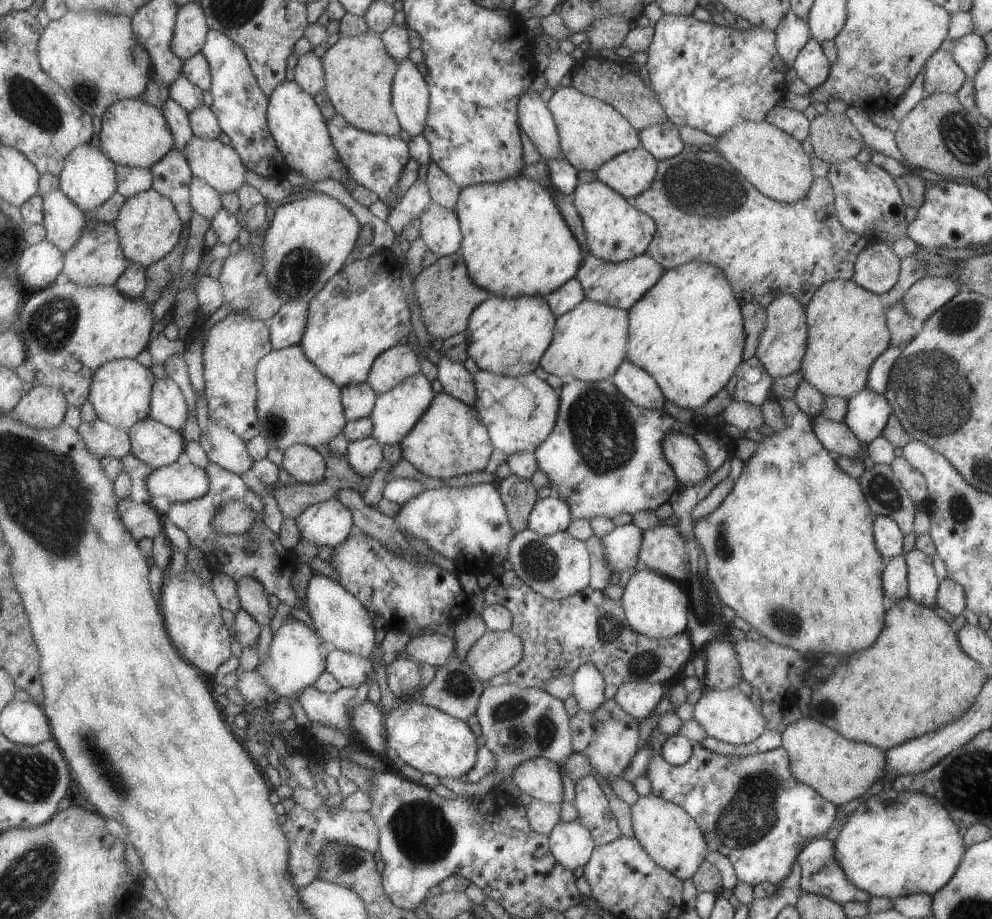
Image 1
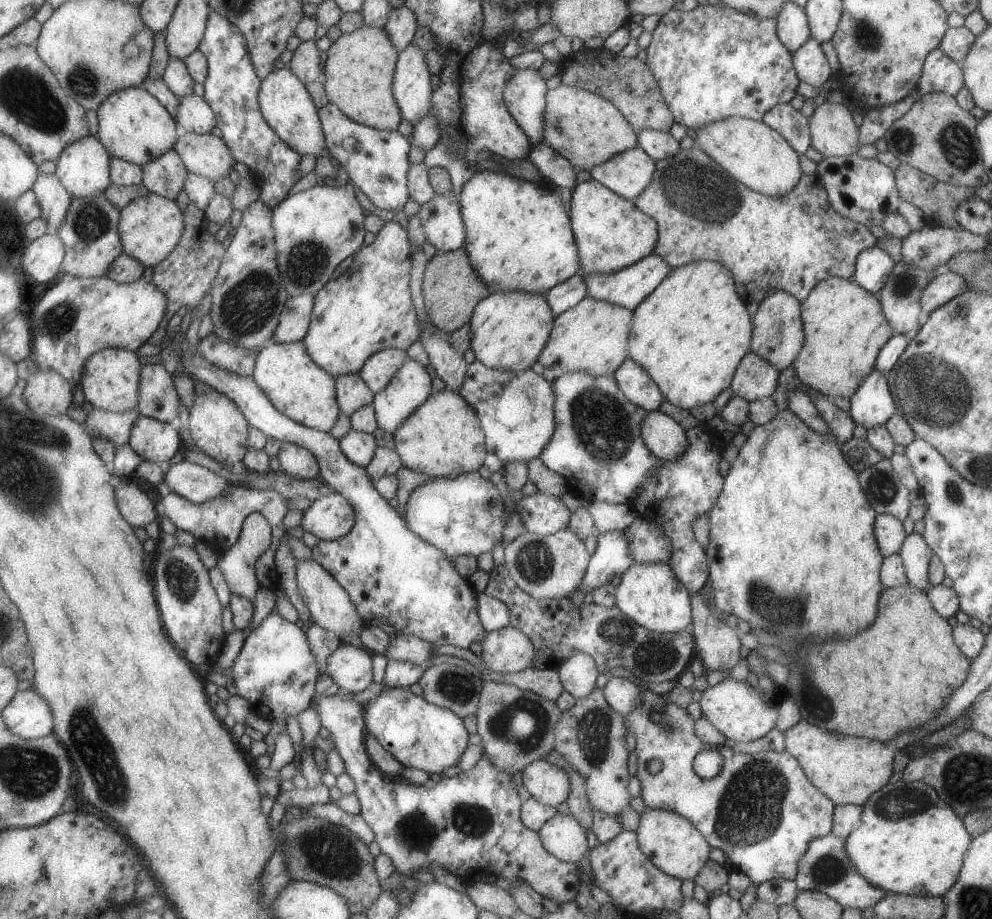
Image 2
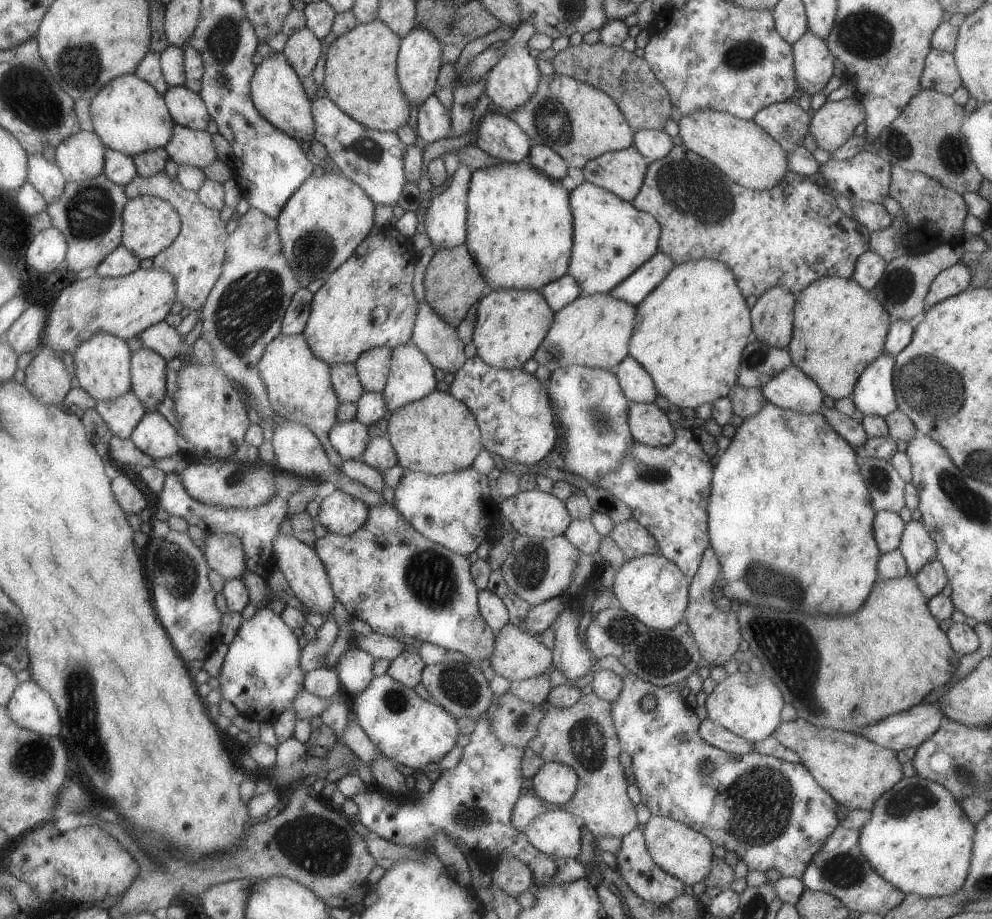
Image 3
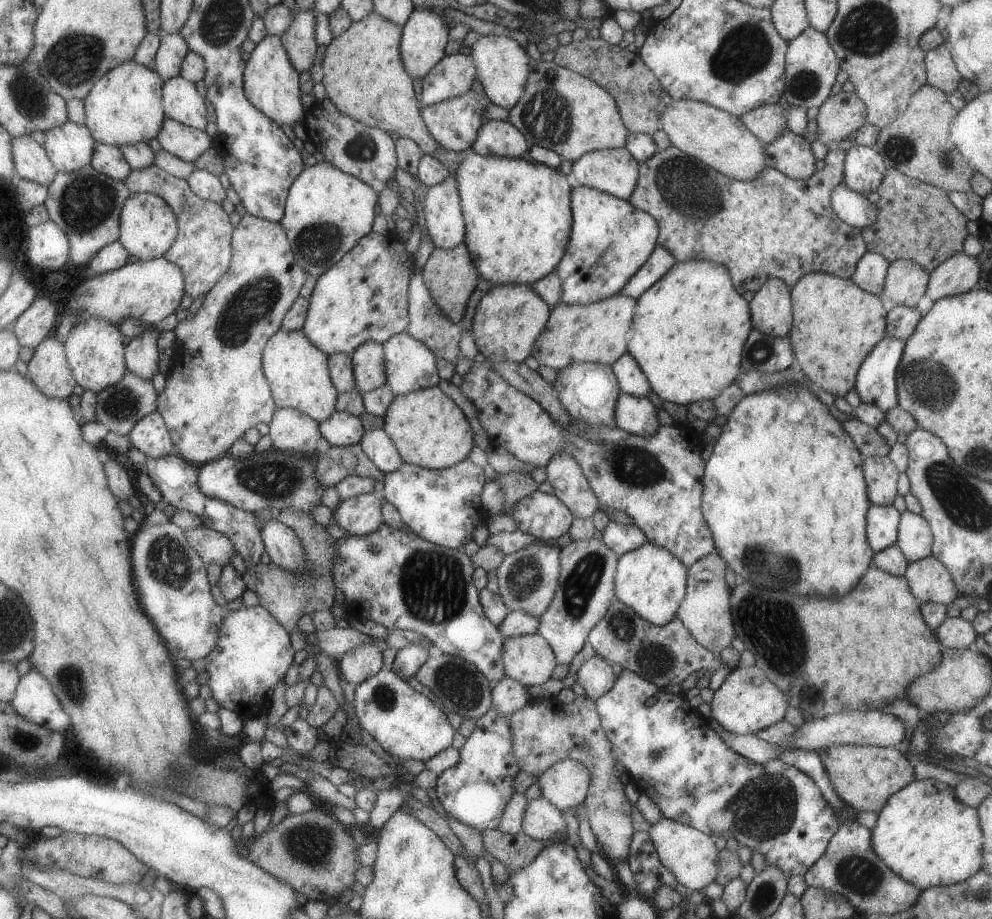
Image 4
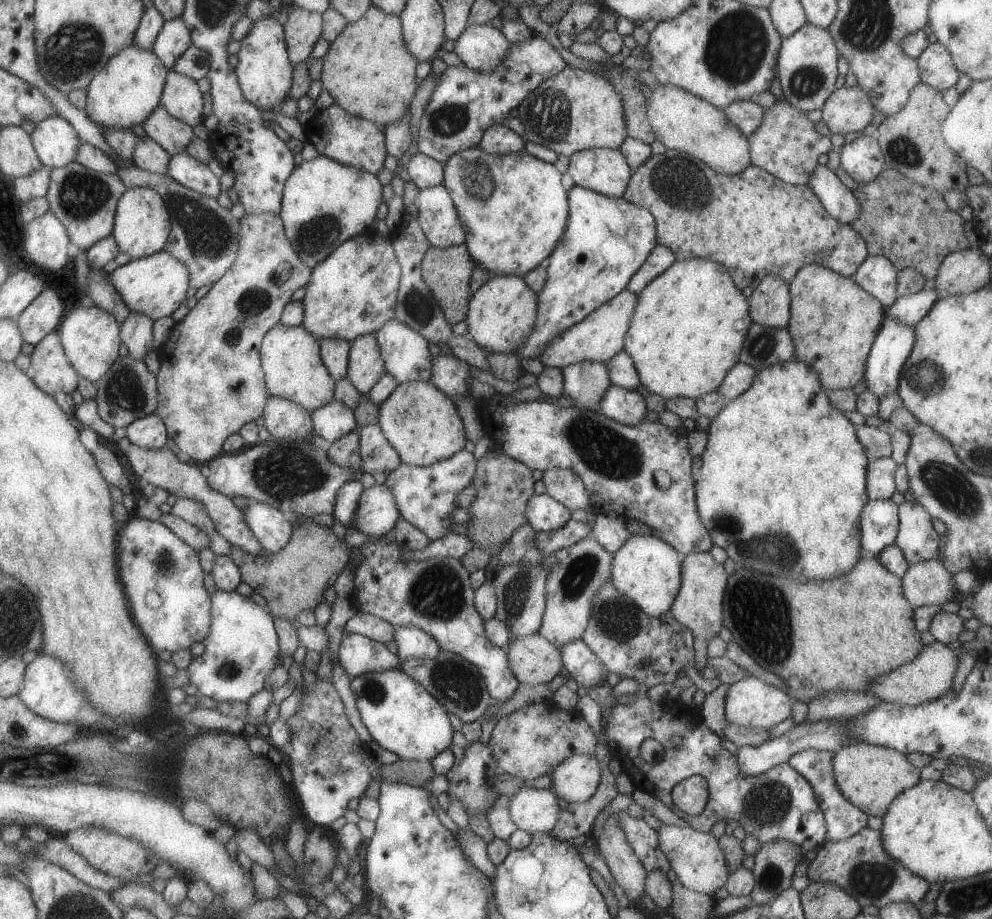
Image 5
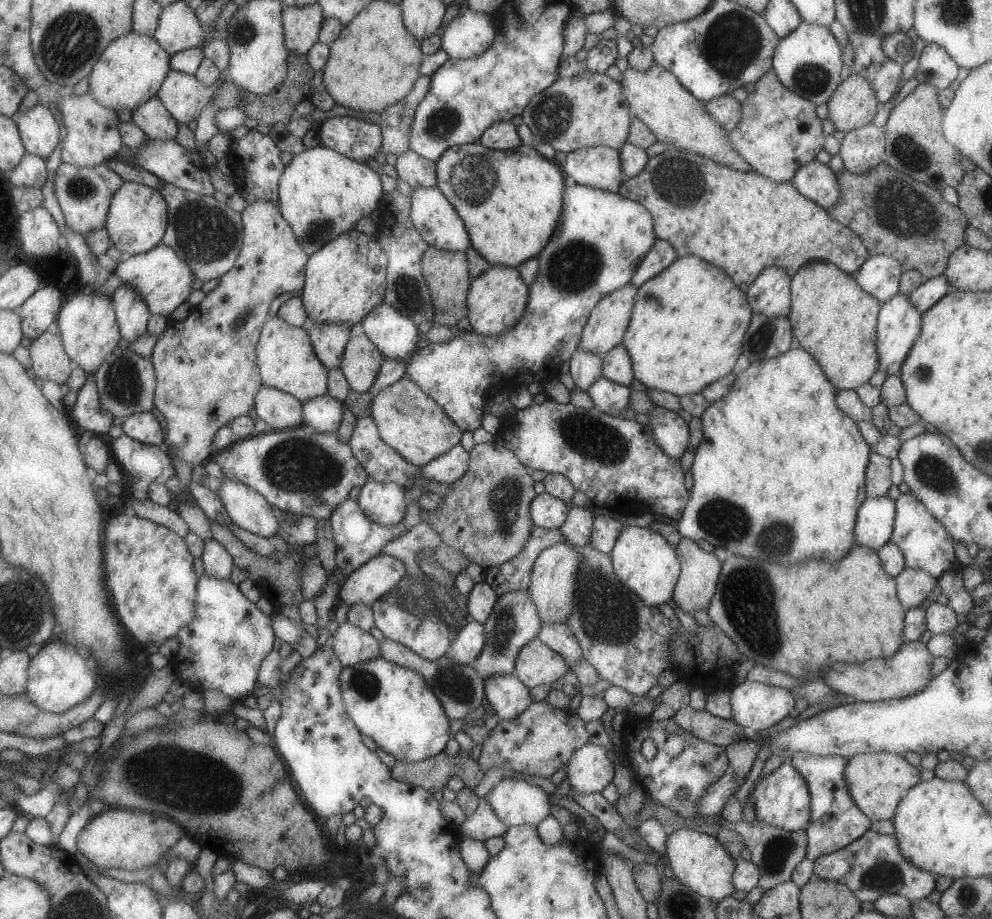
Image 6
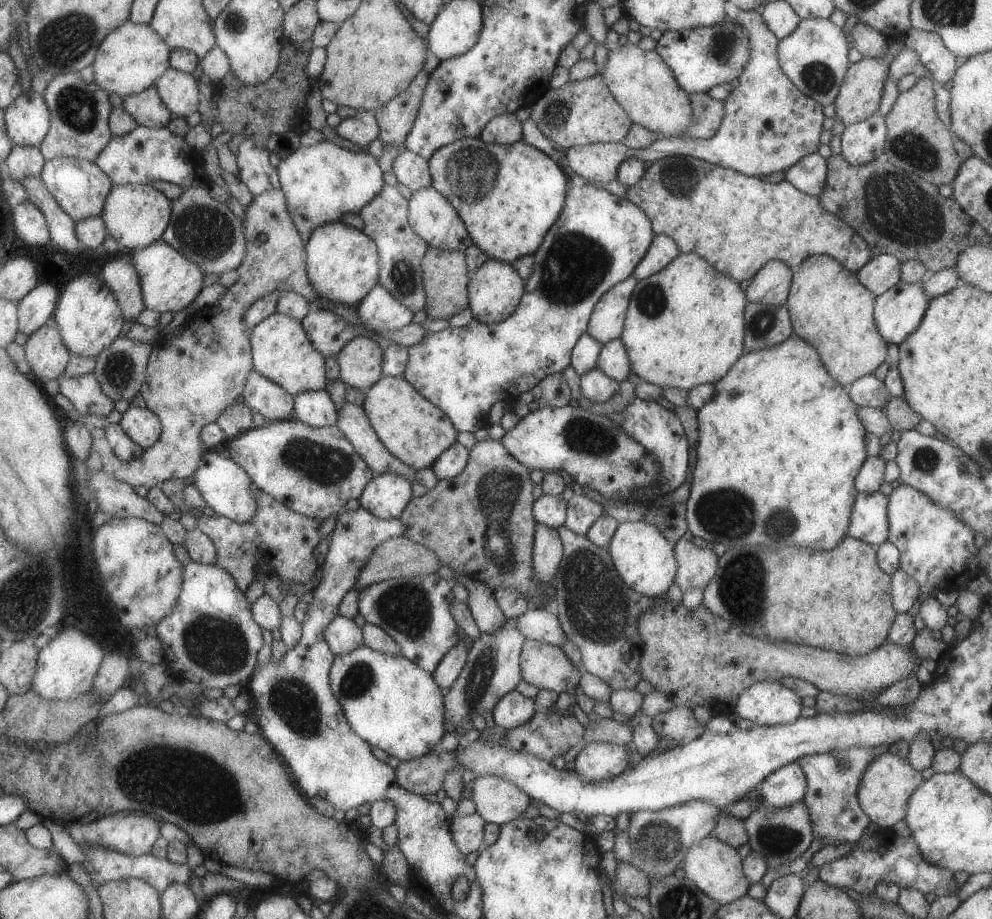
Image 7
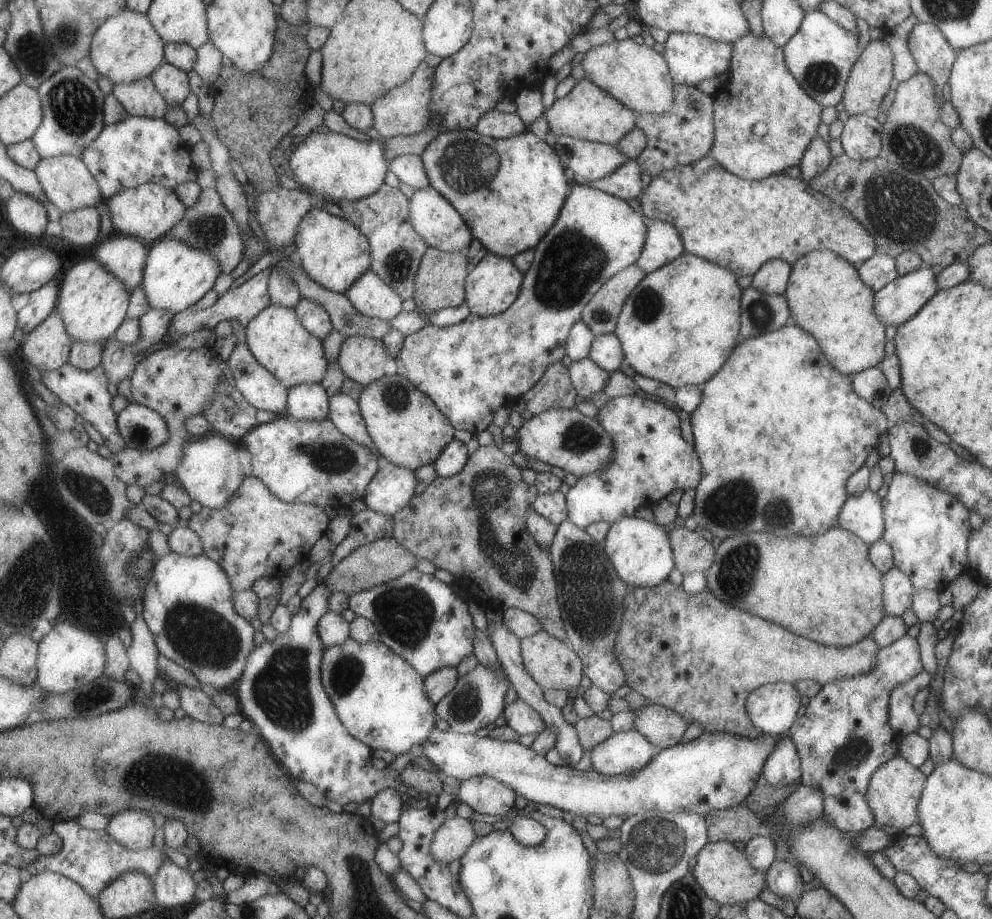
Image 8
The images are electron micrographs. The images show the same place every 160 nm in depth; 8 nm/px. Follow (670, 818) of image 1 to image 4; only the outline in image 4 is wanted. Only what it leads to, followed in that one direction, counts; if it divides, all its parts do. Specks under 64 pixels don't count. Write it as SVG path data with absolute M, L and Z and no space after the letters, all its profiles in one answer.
M664 817L651 825L648 834L659 862L671 872L677 883L690 891L702 891L704 887L714 882L719 872L717 865L719 851L711 842L709 835Z

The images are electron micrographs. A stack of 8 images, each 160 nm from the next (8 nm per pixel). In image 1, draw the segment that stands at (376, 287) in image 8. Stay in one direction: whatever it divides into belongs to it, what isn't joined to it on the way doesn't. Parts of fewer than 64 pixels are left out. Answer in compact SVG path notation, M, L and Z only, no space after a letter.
M421 373L407 376L391 390L387 390L384 394L377 394L370 415L372 427L370 436L373 436L379 445L399 444L401 438L415 426L417 420L421 418L421 414L427 410L433 396L435 393L431 389L429 380Z

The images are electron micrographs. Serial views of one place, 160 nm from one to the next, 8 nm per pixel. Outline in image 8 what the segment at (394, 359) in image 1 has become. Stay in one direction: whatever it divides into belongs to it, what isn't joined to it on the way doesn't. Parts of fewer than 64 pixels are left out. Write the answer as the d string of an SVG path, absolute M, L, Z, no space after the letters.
M355 335L343 338L336 361L348 379L364 387L384 375L383 364L389 359L382 341Z

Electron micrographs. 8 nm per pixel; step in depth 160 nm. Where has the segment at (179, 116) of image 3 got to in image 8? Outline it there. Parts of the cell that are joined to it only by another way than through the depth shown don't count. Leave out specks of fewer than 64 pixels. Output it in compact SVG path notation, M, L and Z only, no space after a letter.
M163 62L149 77L153 80L155 90L159 91L169 107L181 107L190 92L186 72Z

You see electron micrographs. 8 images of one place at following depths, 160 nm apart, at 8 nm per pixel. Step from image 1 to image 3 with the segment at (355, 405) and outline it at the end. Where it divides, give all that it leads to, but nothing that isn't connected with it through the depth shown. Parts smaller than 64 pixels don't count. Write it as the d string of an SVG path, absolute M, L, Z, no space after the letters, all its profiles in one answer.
M335 364L329 368L331 387L337 400L354 404L363 392L354 364Z

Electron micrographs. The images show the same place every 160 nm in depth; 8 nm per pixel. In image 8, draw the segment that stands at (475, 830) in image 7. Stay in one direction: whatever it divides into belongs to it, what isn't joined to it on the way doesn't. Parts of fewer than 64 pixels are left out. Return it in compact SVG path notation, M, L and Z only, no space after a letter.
M455 816L452 819L445 819L434 832L430 843L431 858L447 864L455 859L459 860L467 852L475 837L469 818Z

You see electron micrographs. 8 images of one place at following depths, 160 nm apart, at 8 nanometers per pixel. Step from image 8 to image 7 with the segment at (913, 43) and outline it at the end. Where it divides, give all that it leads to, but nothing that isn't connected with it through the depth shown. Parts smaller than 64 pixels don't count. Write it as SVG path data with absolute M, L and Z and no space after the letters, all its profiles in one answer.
M909 28L906 36L900 38L907 48L915 51L921 64L930 72L930 78L941 86L952 80L956 58L947 50L938 34Z

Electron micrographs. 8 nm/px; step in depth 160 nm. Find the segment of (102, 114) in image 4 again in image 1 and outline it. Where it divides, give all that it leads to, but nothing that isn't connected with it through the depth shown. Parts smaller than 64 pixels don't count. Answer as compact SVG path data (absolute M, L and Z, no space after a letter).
M123 98L101 116L101 130L98 135L100 150L109 156L115 165L149 169L172 149L173 136L162 116L162 112L140 98Z

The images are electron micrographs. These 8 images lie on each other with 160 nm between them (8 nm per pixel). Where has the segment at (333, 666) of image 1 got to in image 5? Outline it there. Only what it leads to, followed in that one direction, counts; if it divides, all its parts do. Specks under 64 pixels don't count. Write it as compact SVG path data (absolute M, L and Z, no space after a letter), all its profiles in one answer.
M348 633L338 646L338 662L349 679L375 671L400 670L400 658L384 644L357 633Z

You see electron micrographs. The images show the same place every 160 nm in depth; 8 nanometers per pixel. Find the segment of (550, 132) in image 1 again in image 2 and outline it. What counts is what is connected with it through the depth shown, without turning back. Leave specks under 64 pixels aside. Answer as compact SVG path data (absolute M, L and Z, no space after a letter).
M517 68L503 86L503 104L532 146L543 141L541 130L546 91L545 81L531 68Z

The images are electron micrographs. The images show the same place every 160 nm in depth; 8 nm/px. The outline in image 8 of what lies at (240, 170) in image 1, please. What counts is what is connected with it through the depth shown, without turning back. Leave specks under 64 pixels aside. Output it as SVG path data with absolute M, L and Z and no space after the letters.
M143 77L130 83L112 85L112 95L128 116L163 119L169 105L155 90L153 80Z

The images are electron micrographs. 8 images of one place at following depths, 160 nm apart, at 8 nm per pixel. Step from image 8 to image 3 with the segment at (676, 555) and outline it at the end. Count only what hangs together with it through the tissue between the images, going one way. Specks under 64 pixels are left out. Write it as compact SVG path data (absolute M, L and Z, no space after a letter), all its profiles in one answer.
M707 546L703 550L697 572L689 580L688 604L683 619L699 648L702 659L711 663L711 666L714 667L729 661L732 658L731 656L738 651L738 646L742 642L736 614L731 610L721 612L713 605L715 598L713 598L712 587L719 576L721 576L719 560L717 560L717 556L710 546Z

